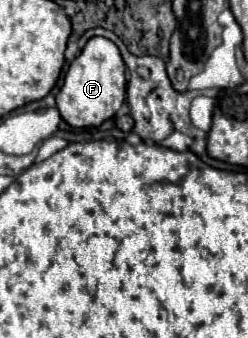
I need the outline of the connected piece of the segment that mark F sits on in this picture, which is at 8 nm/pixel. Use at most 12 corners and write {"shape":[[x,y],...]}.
{"shape":[[89,39],[57,95],[75,129],[99,127],[125,103],[119,47]]}

